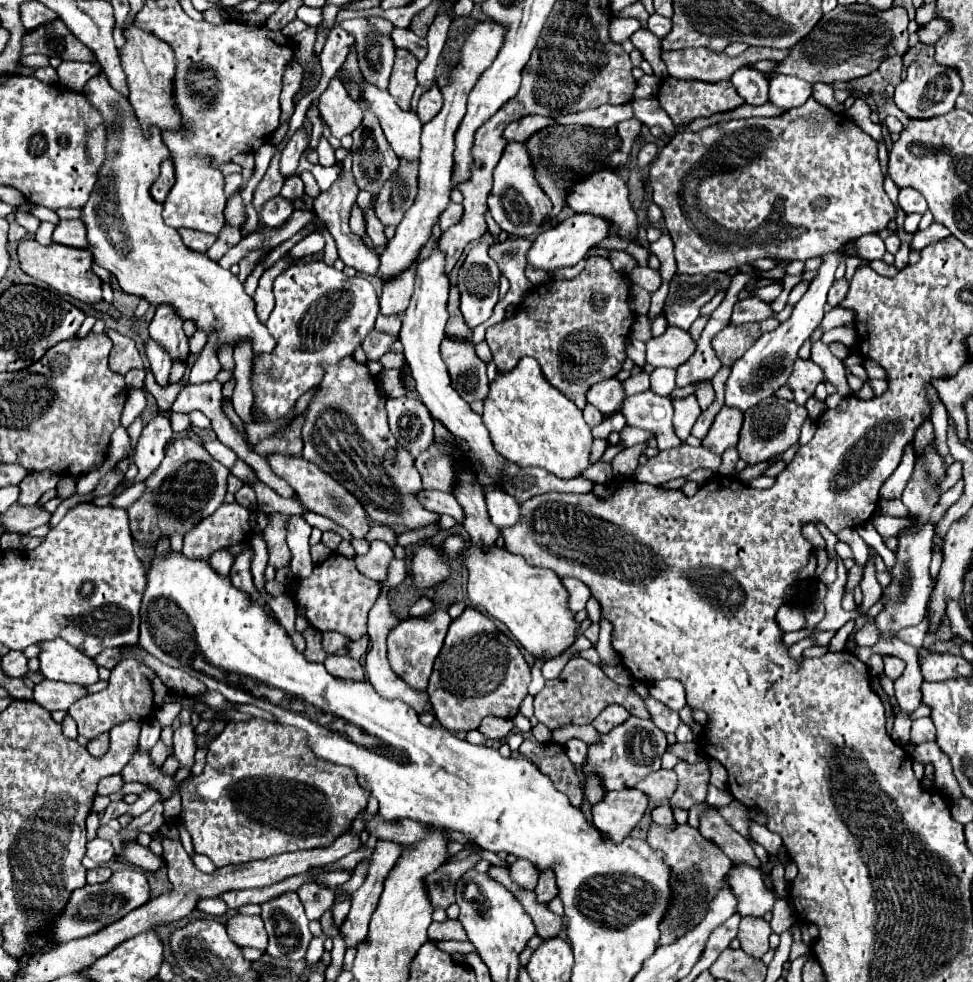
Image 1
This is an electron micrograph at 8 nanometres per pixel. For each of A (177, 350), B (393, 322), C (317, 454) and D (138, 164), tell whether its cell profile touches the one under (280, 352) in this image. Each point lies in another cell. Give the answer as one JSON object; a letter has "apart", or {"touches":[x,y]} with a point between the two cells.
{"A":"apart","B":{"touches":[374,321]},"C":{"touches":[332,365]},"D":{"touches":[272,337]}}

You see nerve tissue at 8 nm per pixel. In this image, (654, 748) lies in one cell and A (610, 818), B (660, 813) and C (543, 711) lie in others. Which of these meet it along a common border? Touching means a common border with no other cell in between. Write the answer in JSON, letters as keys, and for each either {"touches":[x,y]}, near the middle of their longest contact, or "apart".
{"A":{"touches":[620,789]},"B":"apart","C":{"touches":[640,716]}}

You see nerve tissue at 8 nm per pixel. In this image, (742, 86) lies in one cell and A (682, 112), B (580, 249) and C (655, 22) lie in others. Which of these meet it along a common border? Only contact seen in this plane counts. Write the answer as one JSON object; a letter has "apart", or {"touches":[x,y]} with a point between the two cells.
{"A":{"touches":[736,91]},"B":"apart","C":"apart"}

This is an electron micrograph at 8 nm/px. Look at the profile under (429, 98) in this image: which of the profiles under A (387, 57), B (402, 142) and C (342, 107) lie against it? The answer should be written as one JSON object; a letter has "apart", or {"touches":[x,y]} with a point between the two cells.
{"A":"apart","B":{"touches":[419,118]},"C":"apart"}

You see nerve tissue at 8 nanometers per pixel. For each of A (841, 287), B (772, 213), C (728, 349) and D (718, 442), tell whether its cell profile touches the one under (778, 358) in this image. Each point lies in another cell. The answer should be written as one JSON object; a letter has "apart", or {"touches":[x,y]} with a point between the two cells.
{"A":{"touches":[828,292]},"B":{"touches":[830,250]},"C":{"touches":[769,331]},"D":{"touches":[735,407]}}

